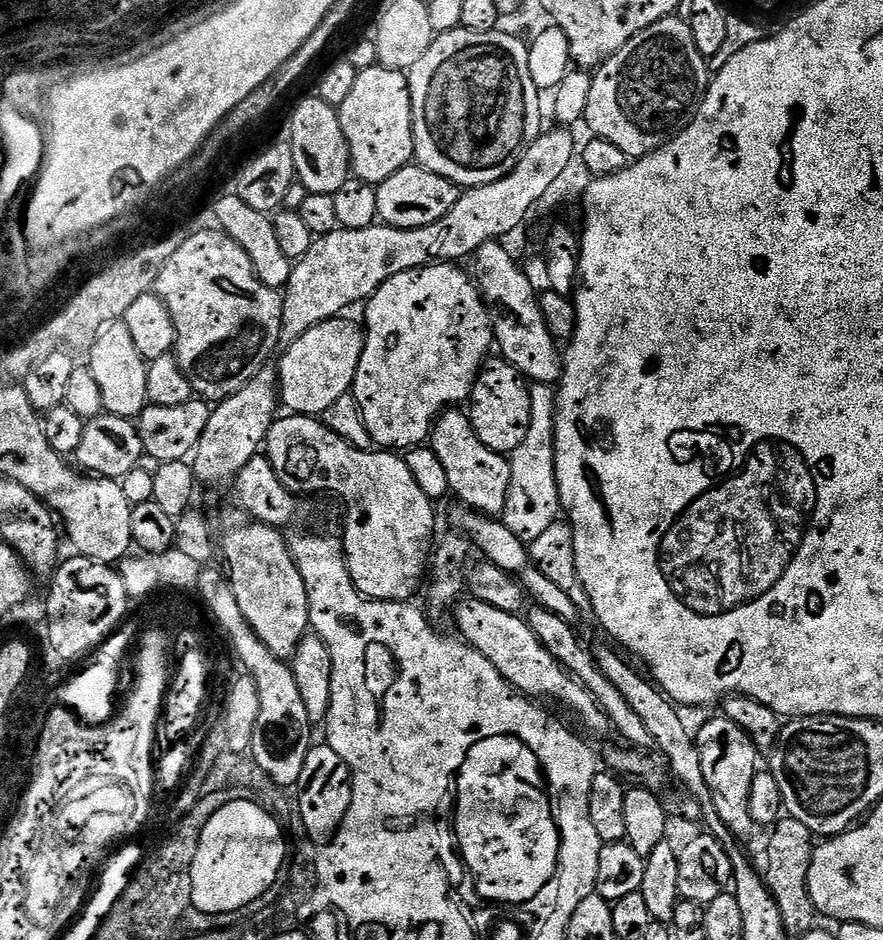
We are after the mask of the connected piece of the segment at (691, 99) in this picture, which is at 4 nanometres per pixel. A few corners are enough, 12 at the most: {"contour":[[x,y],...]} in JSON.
{"contour":[[687,19],[595,69],[583,123],[629,158],[696,116],[709,61]]}

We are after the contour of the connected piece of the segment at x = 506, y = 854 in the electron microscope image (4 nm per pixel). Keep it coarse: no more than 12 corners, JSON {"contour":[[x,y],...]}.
{"contour":[[472,728],[448,768],[484,892],[524,900],[560,853],[533,749]]}

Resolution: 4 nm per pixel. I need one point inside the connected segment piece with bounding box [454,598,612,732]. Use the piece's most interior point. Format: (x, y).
(505, 637)

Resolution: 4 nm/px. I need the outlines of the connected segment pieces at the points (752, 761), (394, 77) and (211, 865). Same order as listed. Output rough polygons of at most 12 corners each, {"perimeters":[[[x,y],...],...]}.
{"perimeters":[[[723,716],[696,743],[721,825],[750,844],[760,754]],[[403,71],[357,72],[338,111],[355,179],[413,163]],[[248,798],[206,822],[190,904],[242,910],[277,887],[280,824]]]}

